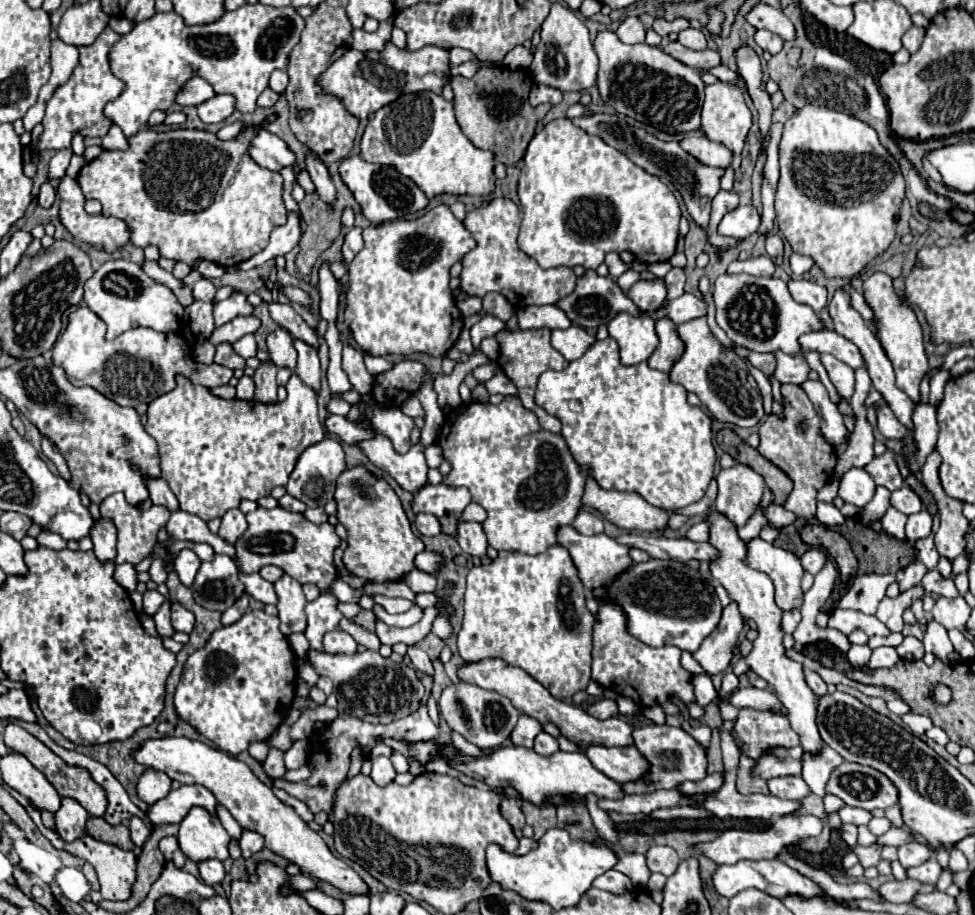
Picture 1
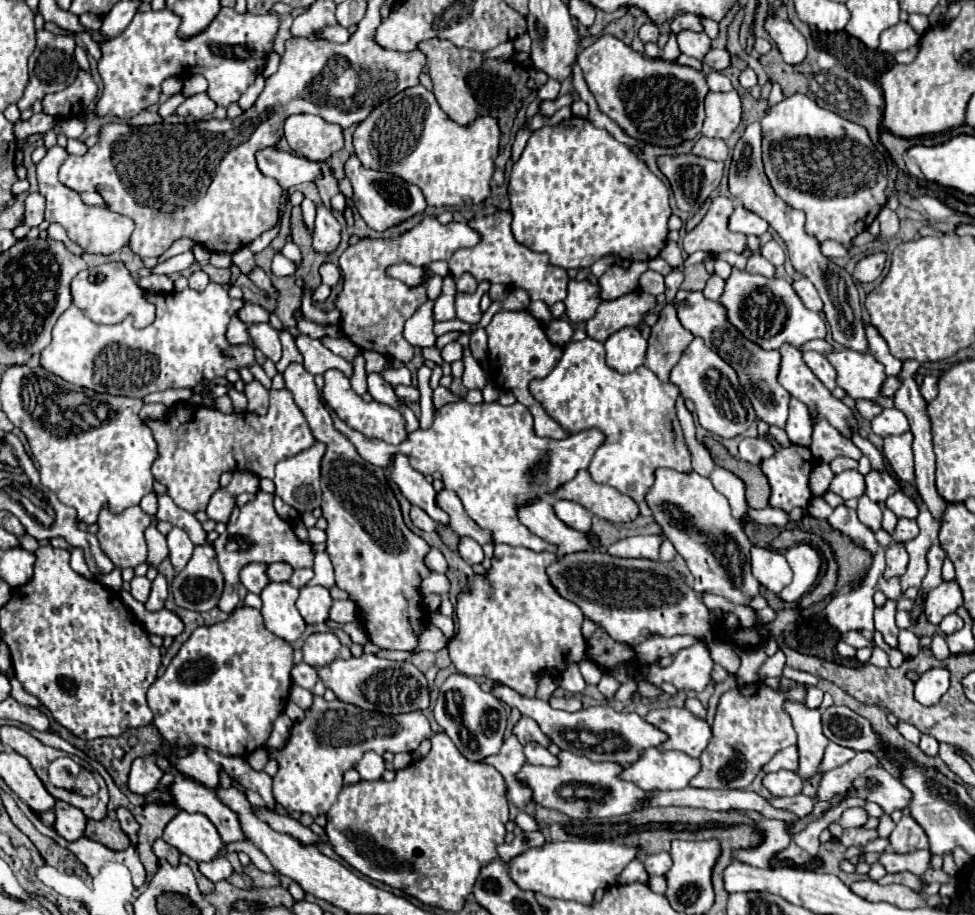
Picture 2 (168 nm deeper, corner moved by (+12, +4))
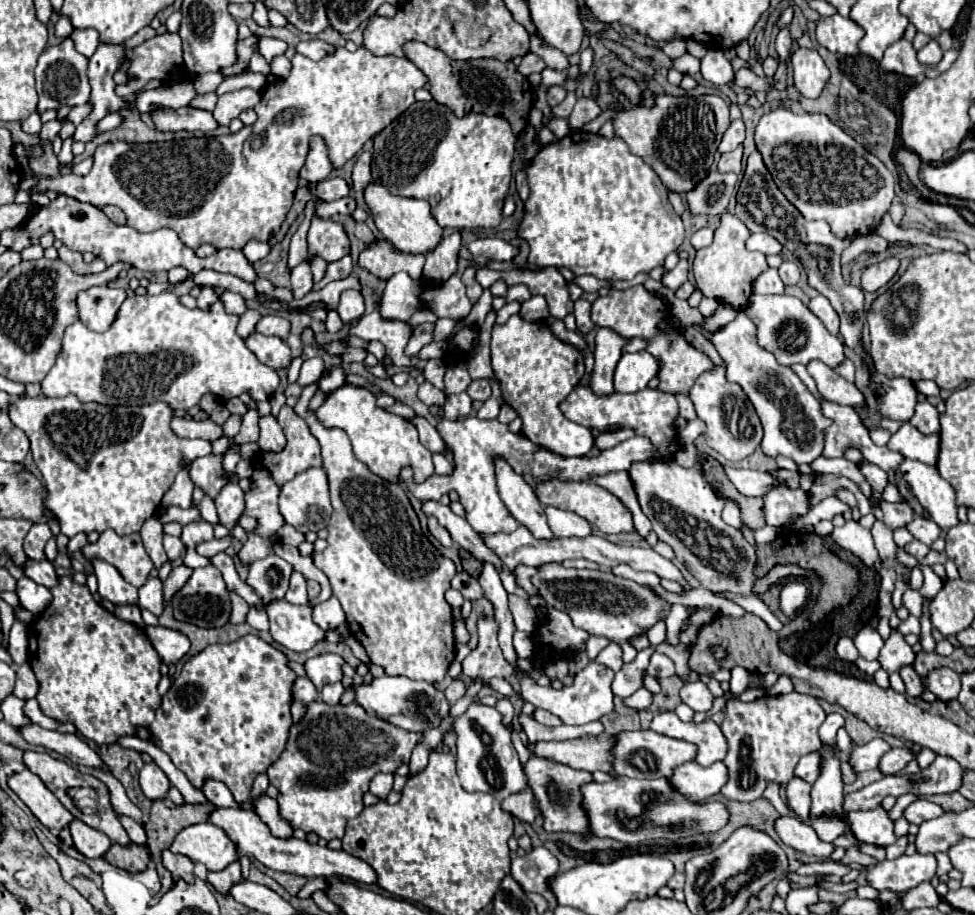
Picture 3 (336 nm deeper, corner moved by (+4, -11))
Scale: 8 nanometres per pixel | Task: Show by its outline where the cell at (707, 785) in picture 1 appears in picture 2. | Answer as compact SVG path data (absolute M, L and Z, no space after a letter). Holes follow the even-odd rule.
M784 676L778 678L778 684L780 690L774 690L764 682L752 682L734 686L732 690L722 694L712 724L714 736L700 756L702 770L696 778L692 778L692 788L742 790L752 784L754 776L776 752L796 744L796 732L792 728L788 712L784 712L784 704L804 702L808 696L808 688Z

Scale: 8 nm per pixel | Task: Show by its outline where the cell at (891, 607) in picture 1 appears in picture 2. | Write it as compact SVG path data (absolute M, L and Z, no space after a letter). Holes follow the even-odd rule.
M888 600L882 608L876 608L874 612L874 622L876 622L876 630L882 632L884 642L890 648L898 648L898 626L894 622L894 614L896 614L896 602Z

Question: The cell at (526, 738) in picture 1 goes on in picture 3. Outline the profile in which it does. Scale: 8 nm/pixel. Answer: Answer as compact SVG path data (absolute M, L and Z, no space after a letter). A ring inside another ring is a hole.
M598 735L598 737L580 737L572 741L538 741L532 743L532 753L542 759L552 759L572 769L584 771L608 771L610 769L610 749L614 737Z

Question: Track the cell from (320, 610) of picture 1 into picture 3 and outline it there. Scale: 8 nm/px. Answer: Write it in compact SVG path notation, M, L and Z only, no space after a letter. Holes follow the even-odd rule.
M330 597L328 601L324 603L318 603L314 607L314 623L320 625L322 629L330 631L330 629L336 629L340 623L344 623L344 611L338 603L336 597Z

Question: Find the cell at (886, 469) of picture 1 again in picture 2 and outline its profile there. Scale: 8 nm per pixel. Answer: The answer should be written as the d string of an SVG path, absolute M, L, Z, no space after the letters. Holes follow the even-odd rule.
M872 470L866 476L866 496L876 504L884 504L886 498L892 496L892 492L898 492L898 490L900 490L900 484L888 472Z

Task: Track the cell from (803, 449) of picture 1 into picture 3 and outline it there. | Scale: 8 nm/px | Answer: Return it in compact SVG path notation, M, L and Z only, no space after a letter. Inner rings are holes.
M778 485L764 495L764 509L768 525L784 527L792 517L806 515L810 511L810 493L788 485Z

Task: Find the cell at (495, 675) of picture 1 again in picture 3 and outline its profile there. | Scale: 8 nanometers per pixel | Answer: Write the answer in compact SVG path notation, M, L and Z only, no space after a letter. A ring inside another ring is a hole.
M638 729L638 731L620 731L616 733L616 741L612 745L612 769L608 771L612 777L636 777L636 779L658 779L672 775L672 767L680 763L692 761L696 755L696 745L678 741L652 729Z

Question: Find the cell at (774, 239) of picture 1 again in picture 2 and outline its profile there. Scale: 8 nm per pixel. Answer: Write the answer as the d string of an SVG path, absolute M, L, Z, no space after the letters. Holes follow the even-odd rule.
M770 240L770 242L766 242L766 244L762 246L762 256L764 256L766 260L770 260L774 266L782 266L784 260L786 260L784 250L782 250L782 246L780 246L776 240Z

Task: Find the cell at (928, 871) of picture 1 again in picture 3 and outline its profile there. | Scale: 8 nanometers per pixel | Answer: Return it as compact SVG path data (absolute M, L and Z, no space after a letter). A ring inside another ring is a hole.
M902 855L894 861L882 861L868 871L868 883L878 891L904 893L936 875L936 859L932 855Z

